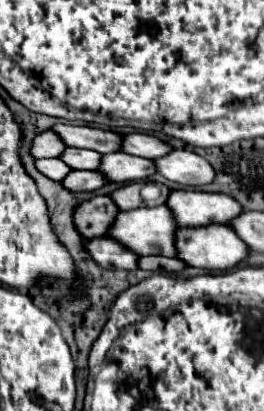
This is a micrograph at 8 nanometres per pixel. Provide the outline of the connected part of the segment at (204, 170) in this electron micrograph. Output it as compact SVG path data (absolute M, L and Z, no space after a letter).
M173 150L171 154L155 160L159 172L177 184L205 186L215 180L215 168L199 154L191 150Z

